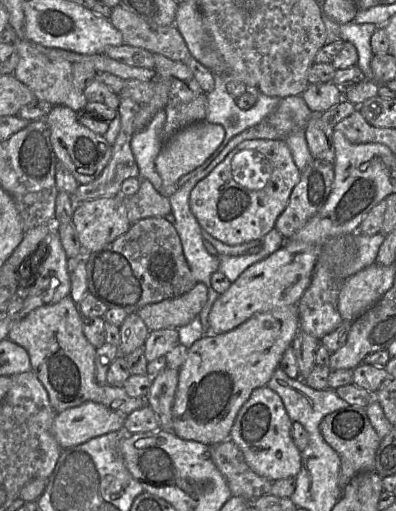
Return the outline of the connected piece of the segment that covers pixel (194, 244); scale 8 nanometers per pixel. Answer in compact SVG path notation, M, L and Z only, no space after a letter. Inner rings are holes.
M205 169L190 178L170 197L172 208L170 220L180 237L183 251L190 270L197 282L207 287L207 301L204 306L211 307L219 295L211 286L211 276L219 270L219 256L213 256L204 247L202 228L190 208L190 193L195 185L207 176Z

